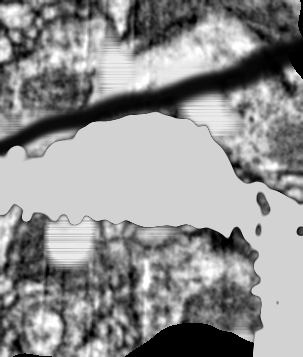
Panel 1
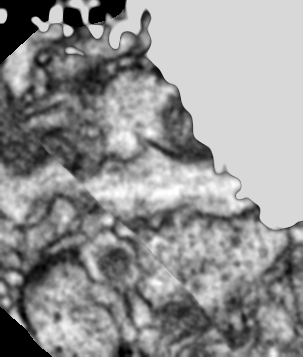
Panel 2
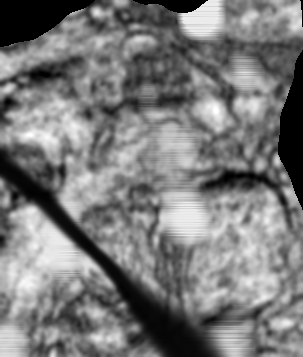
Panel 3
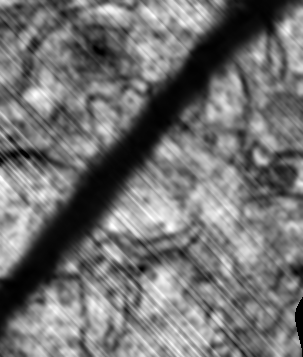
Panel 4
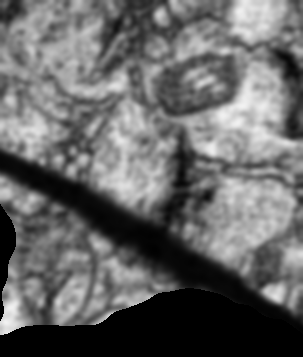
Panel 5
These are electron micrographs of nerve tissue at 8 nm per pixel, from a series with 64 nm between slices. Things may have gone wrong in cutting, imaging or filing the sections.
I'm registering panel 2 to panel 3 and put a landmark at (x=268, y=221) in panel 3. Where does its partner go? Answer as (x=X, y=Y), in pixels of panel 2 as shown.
(x=47, y=320)

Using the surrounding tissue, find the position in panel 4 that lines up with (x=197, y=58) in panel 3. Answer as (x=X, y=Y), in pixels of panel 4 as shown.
(x=50, y=22)

